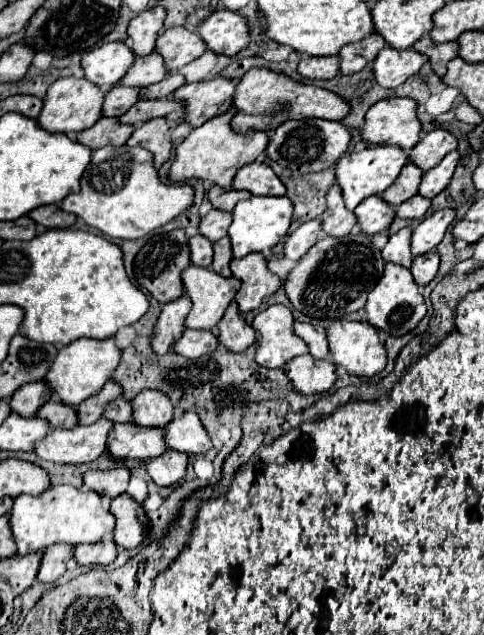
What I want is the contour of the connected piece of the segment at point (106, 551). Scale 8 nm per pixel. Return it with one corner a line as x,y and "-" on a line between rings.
99,541
93,545
79,545
73,549
73,559
79,565
109,565
117,557
115,543
109,541

